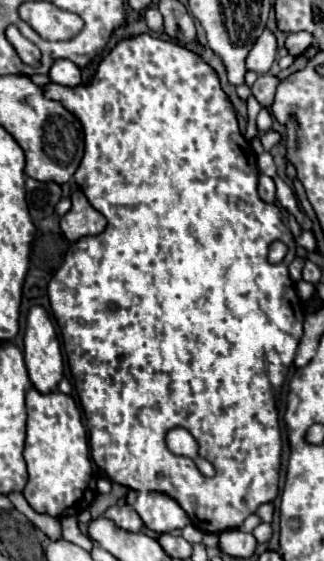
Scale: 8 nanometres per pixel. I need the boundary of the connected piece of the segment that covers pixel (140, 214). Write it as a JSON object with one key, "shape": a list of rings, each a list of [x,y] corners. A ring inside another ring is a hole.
{"shape":[[[140,33],[118,41],[112,47],[112,51],[106,57],[102,57],[96,75],[86,85],[62,87],[56,83],[46,83],[42,89],[44,97],[58,101],[80,119],[86,149],[82,163],[74,173],[74,179],[82,189],[82,193],[86,195],[86,199],[90,201],[90,205],[108,219],[104,233],[84,237],[68,249],[64,263],[54,273],[48,285],[52,313],[60,325],[64,351],[84,409],[92,459],[116,483],[122,483],[136,491],[160,491],[170,495],[180,503],[180,507],[188,513],[188,517],[200,531],[220,533],[224,529],[238,527],[262,503],[274,501],[274,497],[278,495],[282,441],[280,441],[278,409],[274,399],[286,379],[288,367],[294,361],[304,323],[304,303],[296,295],[294,281],[288,275],[288,265],[296,255],[292,233],[284,225],[280,209],[276,205],[264,203],[258,197],[256,153],[252,151],[248,139],[240,135],[236,109],[228,99],[228,95],[222,91],[218,73],[198,53],[174,41],[164,41],[148,33]],[[274,241],[282,241],[288,245],[288,255],[284,257],[284,261],[276,265],[268,263],[268,247]],[[172,427],[184,427],[196,437],[200,447],[198,455],[208,459],[216,469],[216,475],[212,479],[206,479],[190,457],[178,457],[168,451],[164,437]]]}

